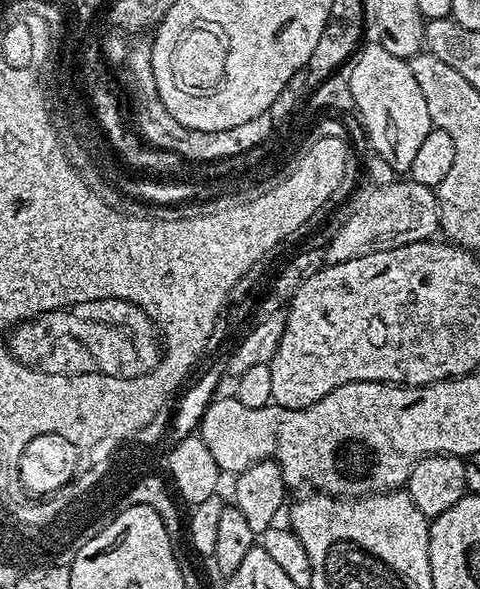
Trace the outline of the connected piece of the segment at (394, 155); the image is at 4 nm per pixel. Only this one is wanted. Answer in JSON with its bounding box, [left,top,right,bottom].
[349,42,433,173]

